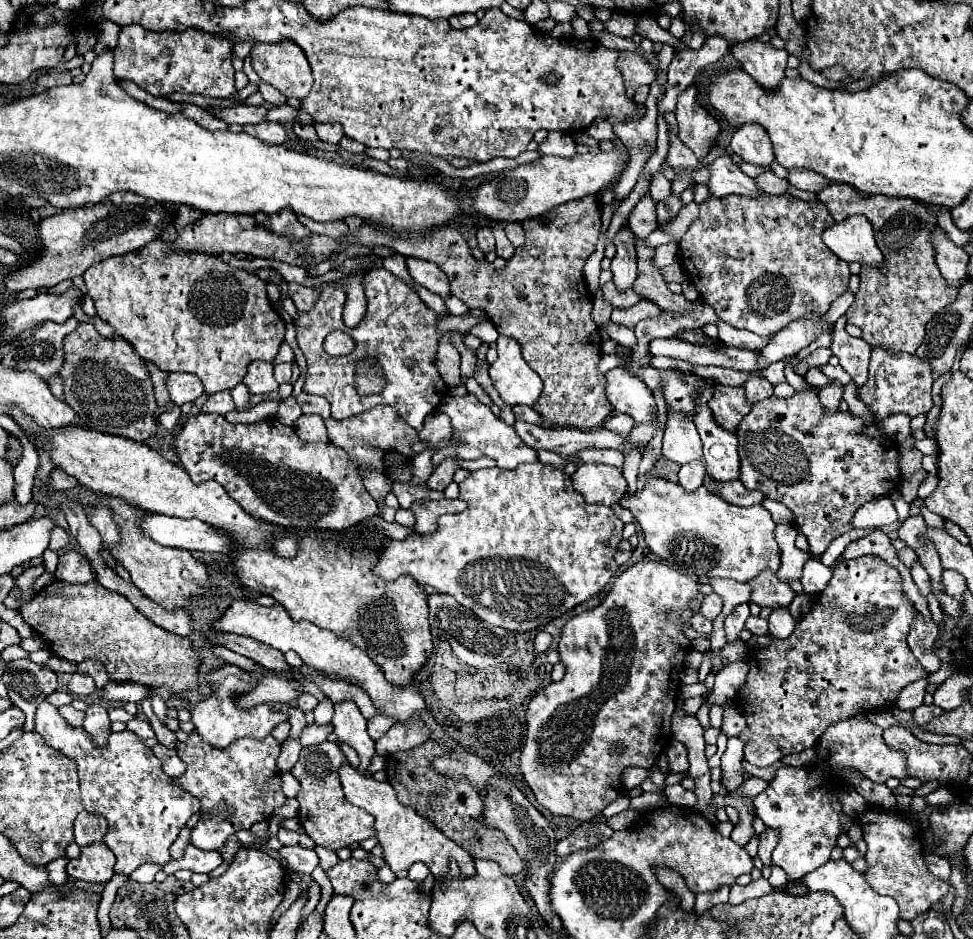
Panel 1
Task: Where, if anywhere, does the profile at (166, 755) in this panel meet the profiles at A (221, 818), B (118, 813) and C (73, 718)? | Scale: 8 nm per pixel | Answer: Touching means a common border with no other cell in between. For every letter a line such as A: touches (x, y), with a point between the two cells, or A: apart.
A: touches (182, 761)
B: touches (160, 764)
C: apart

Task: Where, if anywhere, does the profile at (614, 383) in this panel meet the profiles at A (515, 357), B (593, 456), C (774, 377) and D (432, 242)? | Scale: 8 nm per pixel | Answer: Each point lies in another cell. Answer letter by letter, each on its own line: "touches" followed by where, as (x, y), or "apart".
A: apart
B: apart
C: apart
D: touches (606, 394)

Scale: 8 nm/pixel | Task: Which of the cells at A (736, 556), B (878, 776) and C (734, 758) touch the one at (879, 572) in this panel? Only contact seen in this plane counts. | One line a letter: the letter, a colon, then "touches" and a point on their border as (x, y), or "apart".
A: apart
B: touches (829, 726)
C: touches (743, 746)

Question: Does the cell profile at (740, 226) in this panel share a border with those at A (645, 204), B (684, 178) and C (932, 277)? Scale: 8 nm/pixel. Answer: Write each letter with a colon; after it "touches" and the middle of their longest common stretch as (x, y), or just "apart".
A: apart
B: apart
C: touches (827, 210)

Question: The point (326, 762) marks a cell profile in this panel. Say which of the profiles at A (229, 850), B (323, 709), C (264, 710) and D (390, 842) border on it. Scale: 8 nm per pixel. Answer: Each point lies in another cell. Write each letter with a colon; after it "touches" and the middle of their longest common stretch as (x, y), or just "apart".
A: apart
B: apart
C: apart
D: touches (354, 804)

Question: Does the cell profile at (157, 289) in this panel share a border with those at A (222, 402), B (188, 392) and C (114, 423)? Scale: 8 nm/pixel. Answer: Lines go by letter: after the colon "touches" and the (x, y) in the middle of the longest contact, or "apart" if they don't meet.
A: touches (220, 390)
B: touches (193, 374)
C: touches (131, 346)

